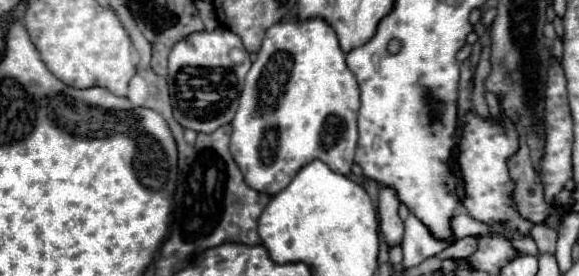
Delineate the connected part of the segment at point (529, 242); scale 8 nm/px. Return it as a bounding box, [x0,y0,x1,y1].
[513,238,537,256]

